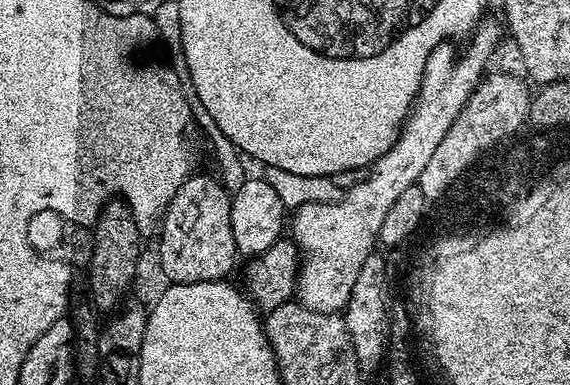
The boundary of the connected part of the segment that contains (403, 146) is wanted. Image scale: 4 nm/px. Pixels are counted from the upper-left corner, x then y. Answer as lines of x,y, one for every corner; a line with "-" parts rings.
489,20
479,22
468,41
466,51
458,59
454,59
450,44
437,46
428,56
422,73
422,87
414,99
410,117
403,122
392,148
369,167
370,175
363,182
347,189
335,203
306,203
293,211
292,241
300,255
296,298
303,306
315,306
337,314
351,305
354,285
362,274
362,265
365,262
367,265
375,253
380,224
384,224
388,208
396,204
400,192
417,183
432,152
436,152
440,140
444,140
444,132
452,128
471,92
487,73
486,65
498,46
497,24

